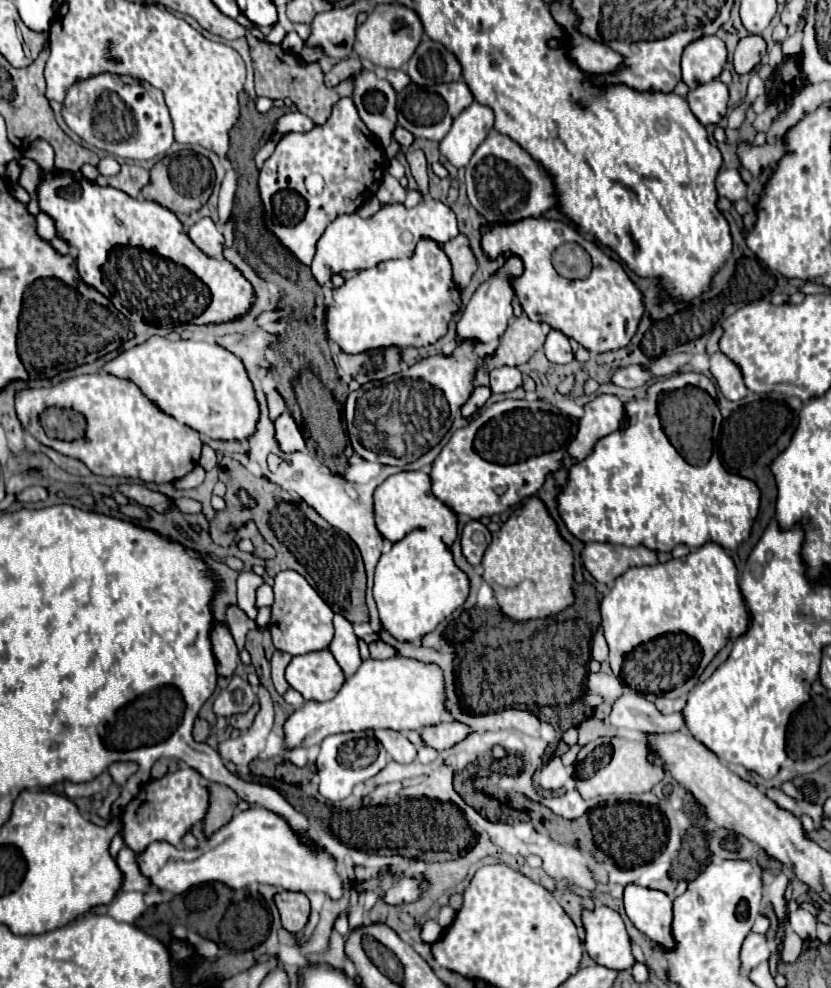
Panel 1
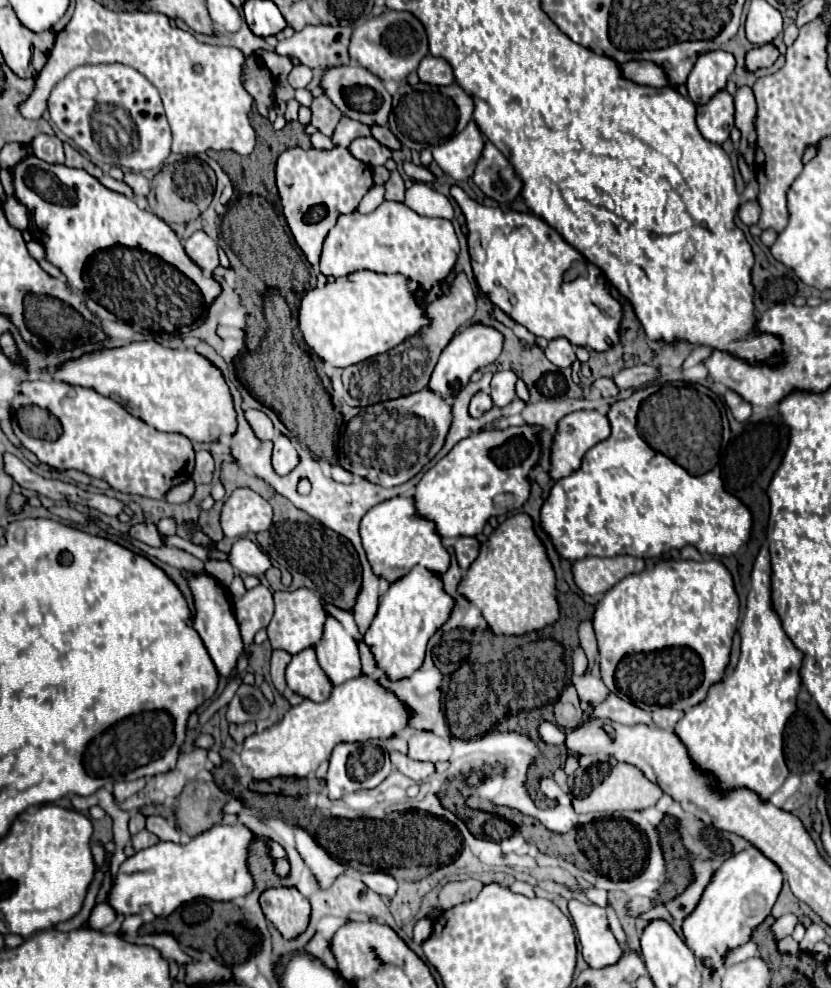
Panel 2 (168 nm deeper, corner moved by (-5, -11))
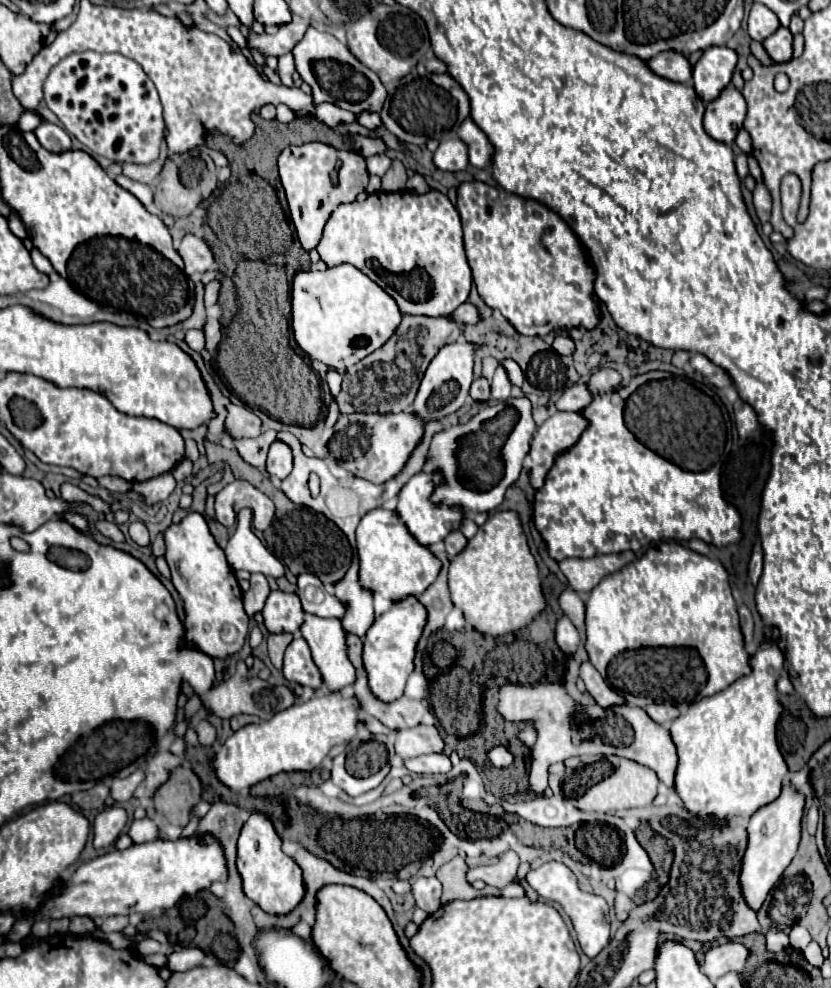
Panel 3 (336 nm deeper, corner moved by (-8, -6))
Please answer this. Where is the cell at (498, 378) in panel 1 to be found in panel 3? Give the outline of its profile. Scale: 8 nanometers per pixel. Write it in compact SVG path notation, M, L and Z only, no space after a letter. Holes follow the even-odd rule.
M497 367L493 381L491 381L491 397L495 401L505 401L511 395L511 381L507 379L507 373L503 371L503 367Z

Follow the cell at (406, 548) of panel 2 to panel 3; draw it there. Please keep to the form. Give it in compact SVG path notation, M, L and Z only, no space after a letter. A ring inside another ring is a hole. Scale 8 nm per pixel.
M375 509L369 511L359 527L357 527L357 553L359 553L359 585L371 593L383 593L387 595L389 601L403 601L409 597L419 597L439 575L441 561L429 553L425 547L419 547L411 535L407 535L407 527L399 523L399 517L395 511L385 511L385 509Z

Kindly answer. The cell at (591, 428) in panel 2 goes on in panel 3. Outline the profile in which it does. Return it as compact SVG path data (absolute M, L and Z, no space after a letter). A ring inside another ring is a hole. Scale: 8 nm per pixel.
M563 411L551 413L549 419L545 419L539 425L529 449L529 455L533 459L529 483L533 489L539 489L543 485L547 471L555 463L555 455L567 451L567 447L571 447L575 439L579 439L583 427L587 427L587 421L579 413L563 413Z

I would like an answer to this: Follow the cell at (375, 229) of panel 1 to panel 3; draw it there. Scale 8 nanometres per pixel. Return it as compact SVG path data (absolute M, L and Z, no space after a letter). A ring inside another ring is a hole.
M409 189L395 193L377 191L371 193L363 203L353 201L339 205L331 213L323 229L317 253L327 267L335 267L341 263L355 265L377 285L387 289L387 293L397 301L403 315L427 315L427 317L451 315L455 309L455 295L459 307L461 303L467 301L473 283L471 269L463 249L461 217L453 207L453 203L447 199L447 195L435 189L429 189L427 193L415 193ZM443 223L447 235L455 237L453 241L443 241ZM371 259L377 259L379 265L389 273L411 273L415 269L427 273L433 291L431 297L419 303L405 299L397 289L393 289L379 277L379 273L371 267ZM455 259L457 259L457 275L455 275Z

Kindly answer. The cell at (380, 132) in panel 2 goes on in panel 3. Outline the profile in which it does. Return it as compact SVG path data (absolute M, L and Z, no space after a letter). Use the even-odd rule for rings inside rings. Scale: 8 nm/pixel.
M363 111L363 113L359 113L359 115L357 115L357 123L363 125L363 127L367 127L367 129L377 129L377 127L381 127L381 119L379 119L379 115L373 113L373 111Z

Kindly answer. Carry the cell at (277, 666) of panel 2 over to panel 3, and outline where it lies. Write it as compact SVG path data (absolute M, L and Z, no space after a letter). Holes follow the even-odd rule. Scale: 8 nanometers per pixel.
M271 633L267 643L269 643L269 659L271 663L281 669L283 667L283 653L287 649L287 643L291 643L293 635L291 633Z

